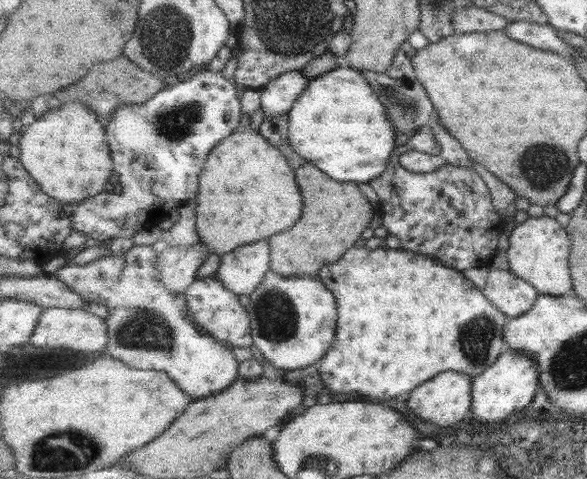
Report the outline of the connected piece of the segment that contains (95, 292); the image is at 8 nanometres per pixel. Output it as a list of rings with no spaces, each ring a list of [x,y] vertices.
[[[135,245],[127,254],[109,254],[83,266],[69,264],[54,273],[59,280],[65,281],[75,292],[84,296],[87,301],[105,305],[109,310],[106,318],[108,324],[109,352],[117,360],[125,360],[133,368],[148,371],[163,371],[169,374],[193,400],[206,398],[224,391],[240,377],[240,364],[225,342],[210,334],[194,319],[188,309],[186,296],[180,292],[171,292],[158,279],[157,263],[160,254],[152,245]]]

